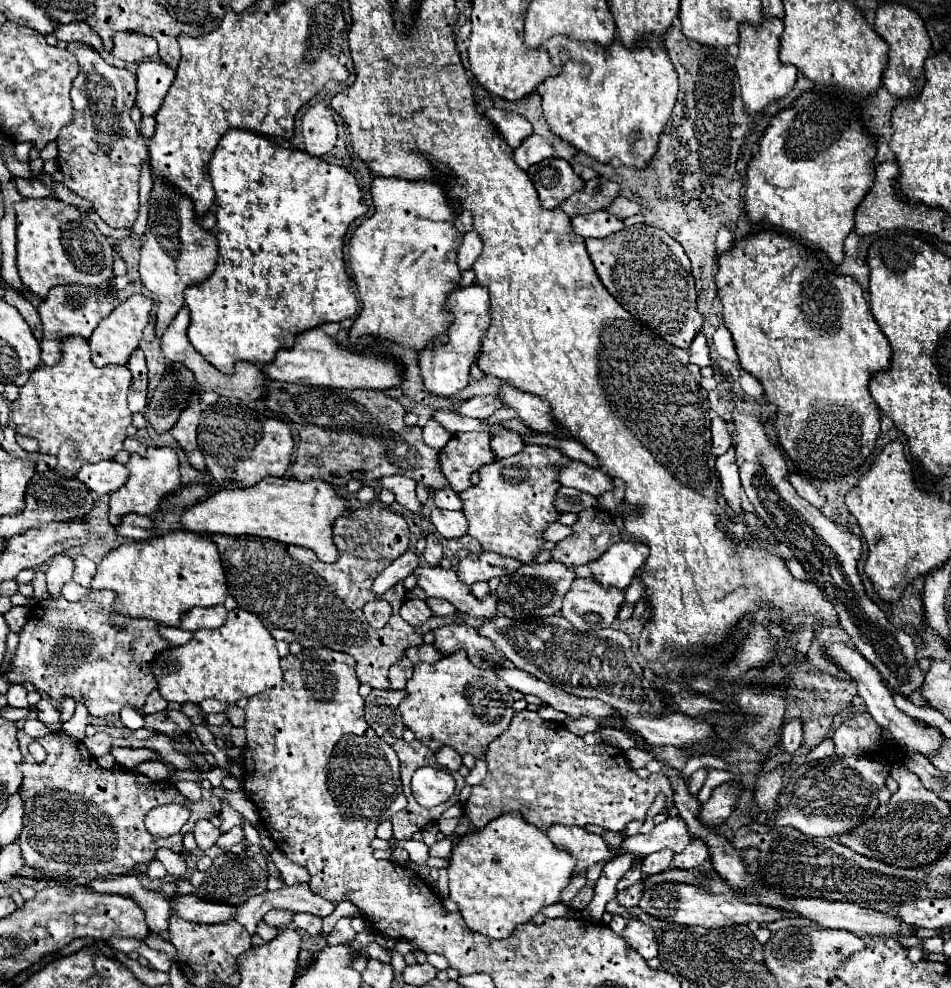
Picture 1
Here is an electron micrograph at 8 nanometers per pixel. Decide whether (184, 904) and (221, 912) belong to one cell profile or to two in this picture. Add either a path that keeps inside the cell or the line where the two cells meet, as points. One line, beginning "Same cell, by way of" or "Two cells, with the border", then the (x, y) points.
Same cell, by way of (203, 907)

